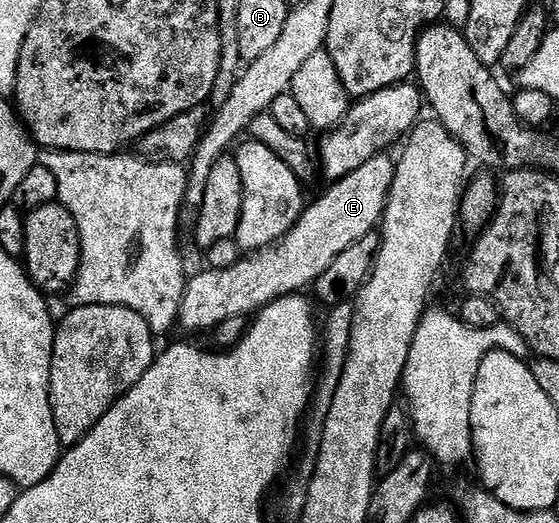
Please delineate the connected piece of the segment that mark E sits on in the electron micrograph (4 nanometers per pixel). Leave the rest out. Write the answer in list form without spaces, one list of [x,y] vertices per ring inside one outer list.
[[[378,154],[366,162],[366,166],[358,166],[354,174],[346,174],[341,180],[335,181],[332,188],[325,196],[320,196],[316,201],[309,203],[305,207],[303,214],[298,218],[298,222],[287,234],[269,248],[264,248],[259,252],[253,252],[237,259],[234,266],[229,269],[208,268],[194,275],[187,281],[185,286],[185,296],[182,298],[179,327],[184,327],[188,332],[204,332],[207,328],[216,328],[219,324],[224,324],[227,320],[236,320],[239,316],[245,318],[265,308],[270,302],[274,302],[283,296],[303,293],[311,289],[316,283],[316,279],[322,274],[326,274],[326,269],[342,250],[350,250],[354,242],[366,238],[366,234],[377,231],[378,225],[384,219],[384,207],[390,194],[392,179],[396,174],[396,166],[393,157],[388,154]]]

